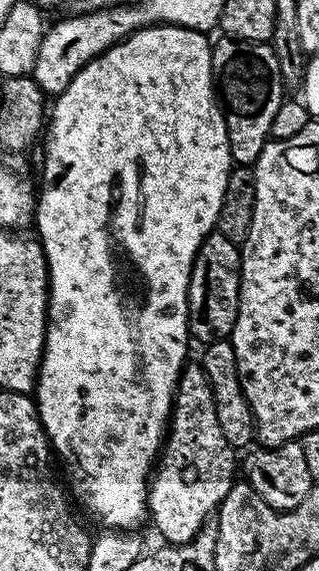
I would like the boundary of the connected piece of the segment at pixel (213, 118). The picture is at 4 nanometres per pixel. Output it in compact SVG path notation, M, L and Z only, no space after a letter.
M152 25L149 29L139 29L125 37L123 41L111 45L102 55L95 57L55 98L56 106L51 106L50 120L46 125L46 135L48 133L48 150L44 153L44 178L38 181L38 196L36 198L36 216L34 218L34 229L37 229L40 246L44 248L44 254L48 260L48 330L44 340L44 357L40 360L40 374L36 377L36 388L34 390L34 400L36 410L40 416L42 427L48 436L48 443L52 446L52 452L57 458L64 460L64 465L68 468L68 477L72 480L71 492L84 497L88 504L88 509L101 521L101 526L121 531L136 531L141 527L140 524L146 521L148 512L148 486L150 478L154 473L154 466L162 452L162 446L166 440L166 434L170 428L170 418L172 407L176 403L176 391L180 388L180 375L184 371L188 357L188 284L192 274L192 264L196 258L196 252L200 249L200 244L204 238L216 228L216 220L222 211L222 195L226 195L226 183L234 168L234 162L230 155L230 143L228 142L228 132L224 122L224 111L220 107L218 94L214 88L212 79L212 45L205 34L199 33L196 29L184 29L180 25Z

